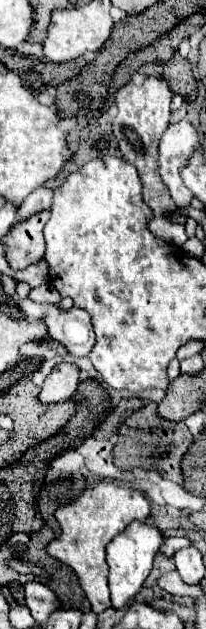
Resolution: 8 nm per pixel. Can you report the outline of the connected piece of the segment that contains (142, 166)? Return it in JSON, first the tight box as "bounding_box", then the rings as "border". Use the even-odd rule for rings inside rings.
{"bounding_box":[113,77,177,215],"border":[[[147,77],[141,85],[135,83],[127,83],[121,87],[121,101],[115,101],[119,113],[113,121],[113,135],[119,143],[119,149],[123,153],[123,159],[131,165],[135,165],[139,179],[143,183],[143,201],[151,207],[151,211],[155,211],[155,215],[169,215],[171,211],[177,211],[169,189],[161,183],[159,177],[159,163],[157,163],[157,141],[161,137],[161,133],[167,129],[169,125],[169,117],[171,117],[171,89],[165,83],[165,79],[159,77]]]}

